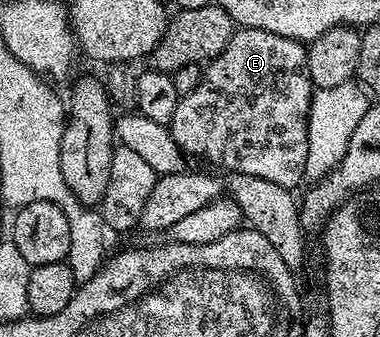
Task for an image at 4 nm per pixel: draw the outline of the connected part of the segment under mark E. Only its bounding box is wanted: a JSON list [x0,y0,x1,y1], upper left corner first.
[170,28,313,189]

